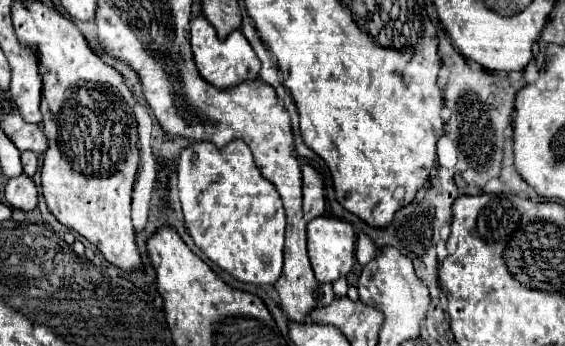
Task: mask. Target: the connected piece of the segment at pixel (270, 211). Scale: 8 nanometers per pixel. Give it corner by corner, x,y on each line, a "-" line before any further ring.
234,139
222,149
210,141
192,143
190,147
182,149
176,161
176,179
186,227
200,251
238,281
254,285
274,285
282,273
286,217
276,187
262,177
260,169
252,161
250,147
242,139

